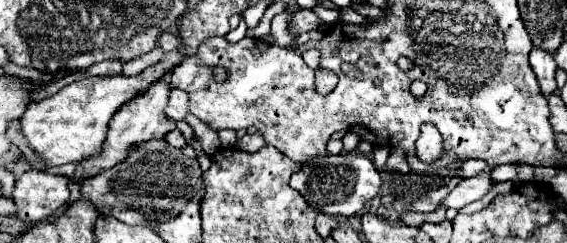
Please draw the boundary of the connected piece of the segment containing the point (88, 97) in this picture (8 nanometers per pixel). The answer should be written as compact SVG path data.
M171 51L165 53L163 61L159 61L153 67L147 67L143 73L133 77L107 75L107 77L91 77L75 81L47 99L29 103L21 117L21 133L25 135L29 147L35 151L39 161L43 161L47 167L81 163L87 157L99 155L109 129L109 119L115 115L115 111L123 103L133 99L137 93L143 93L151 81L155 81L157 77L179 65L181 59L183 55L179 51Z

